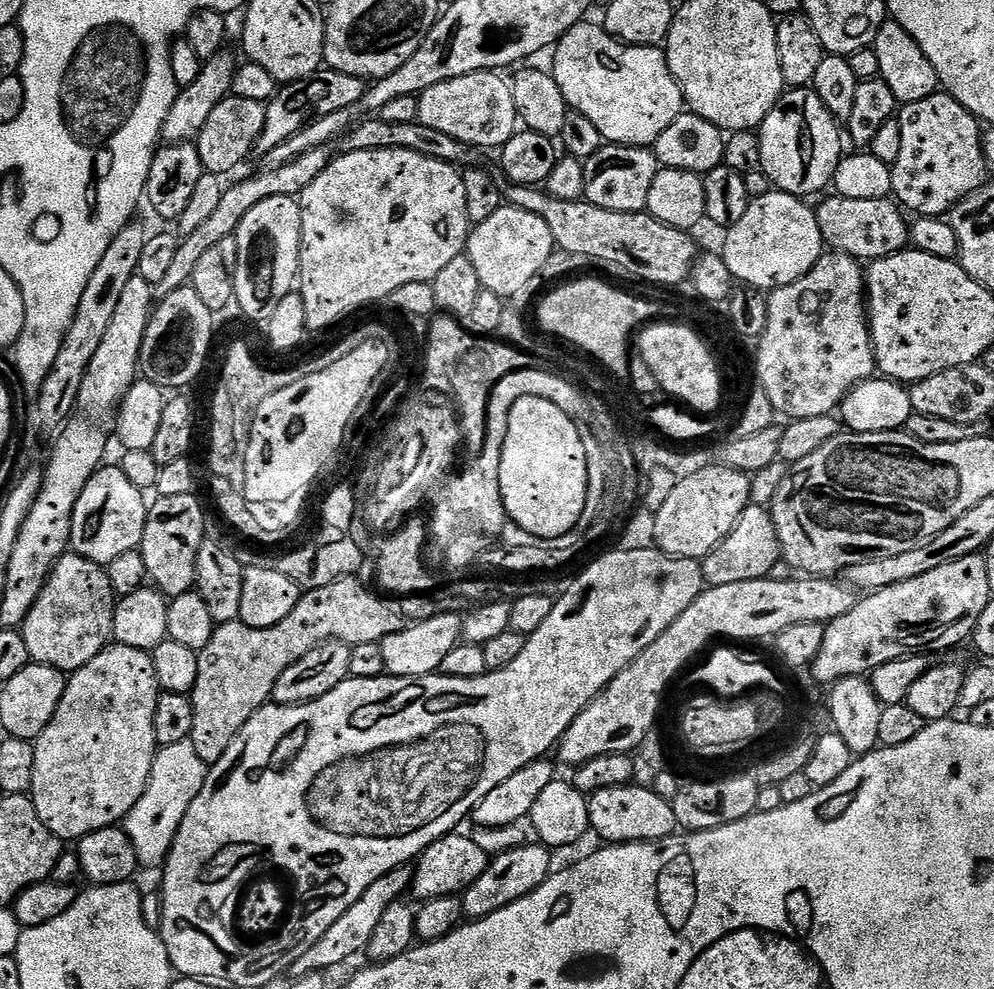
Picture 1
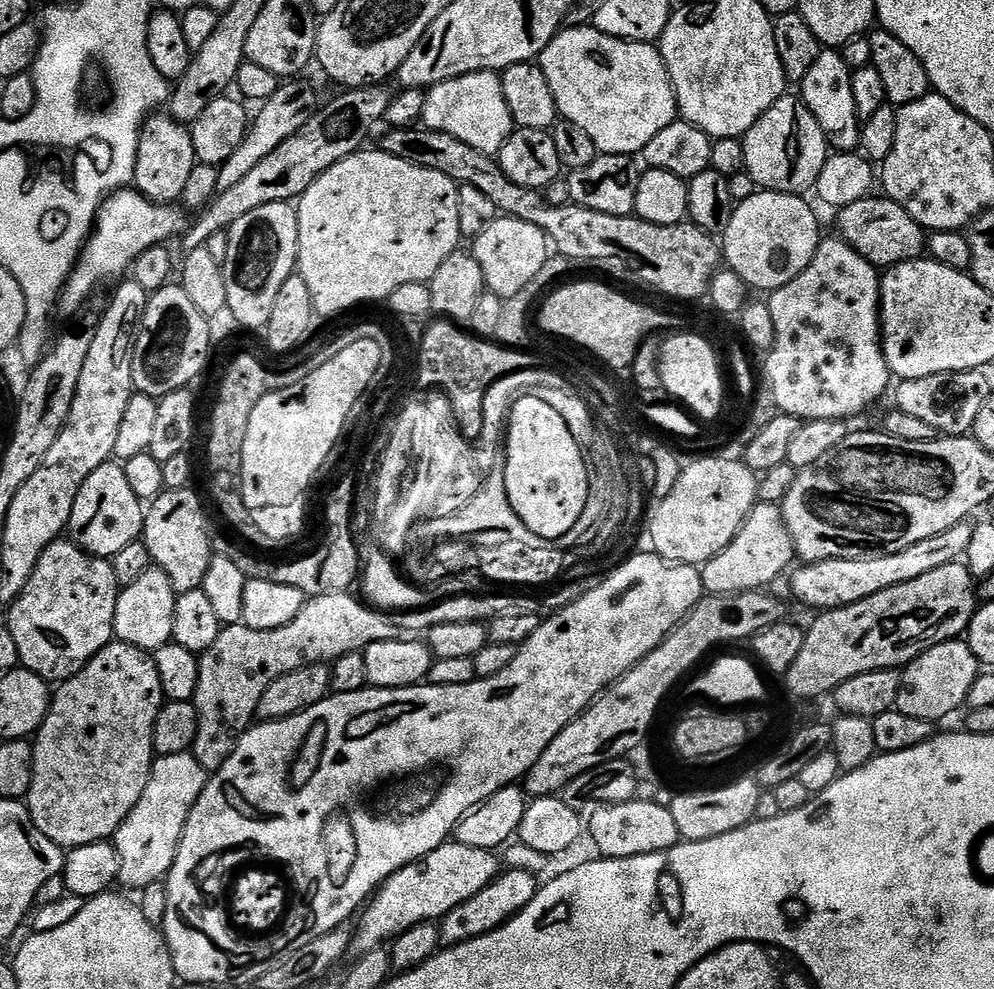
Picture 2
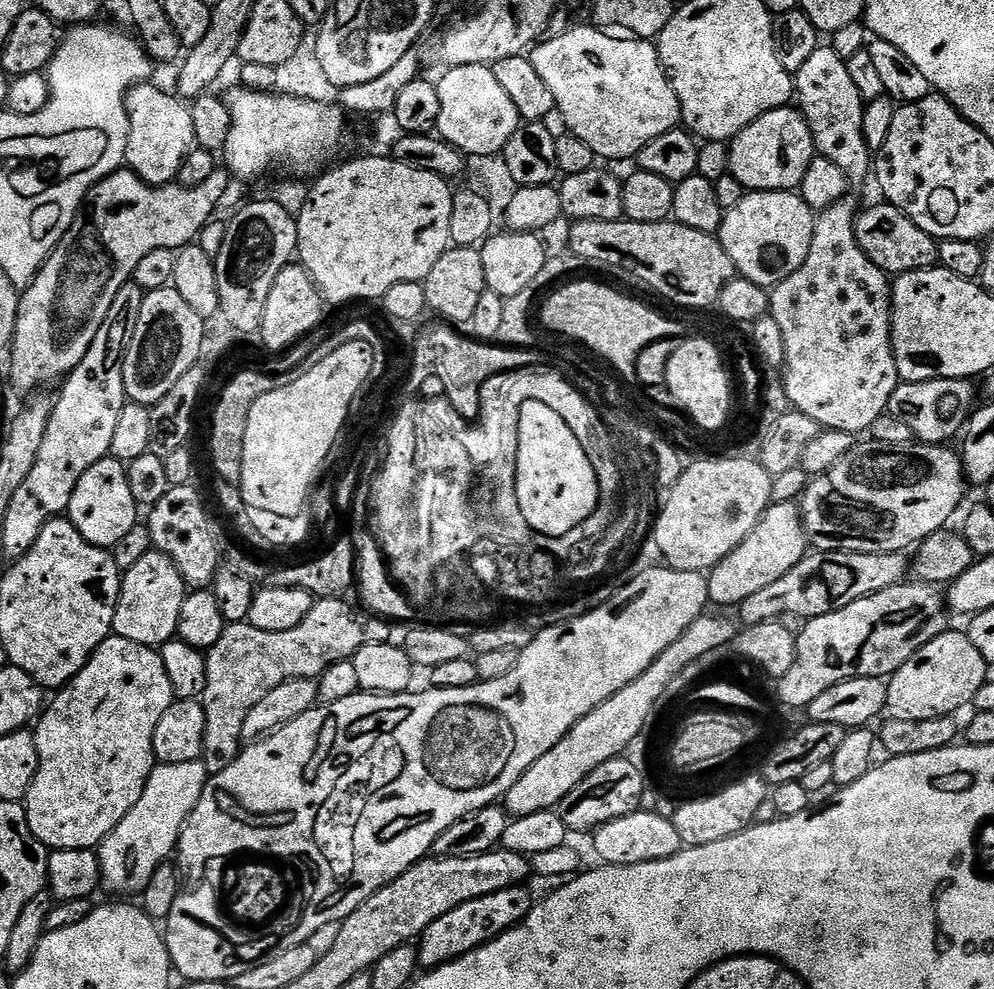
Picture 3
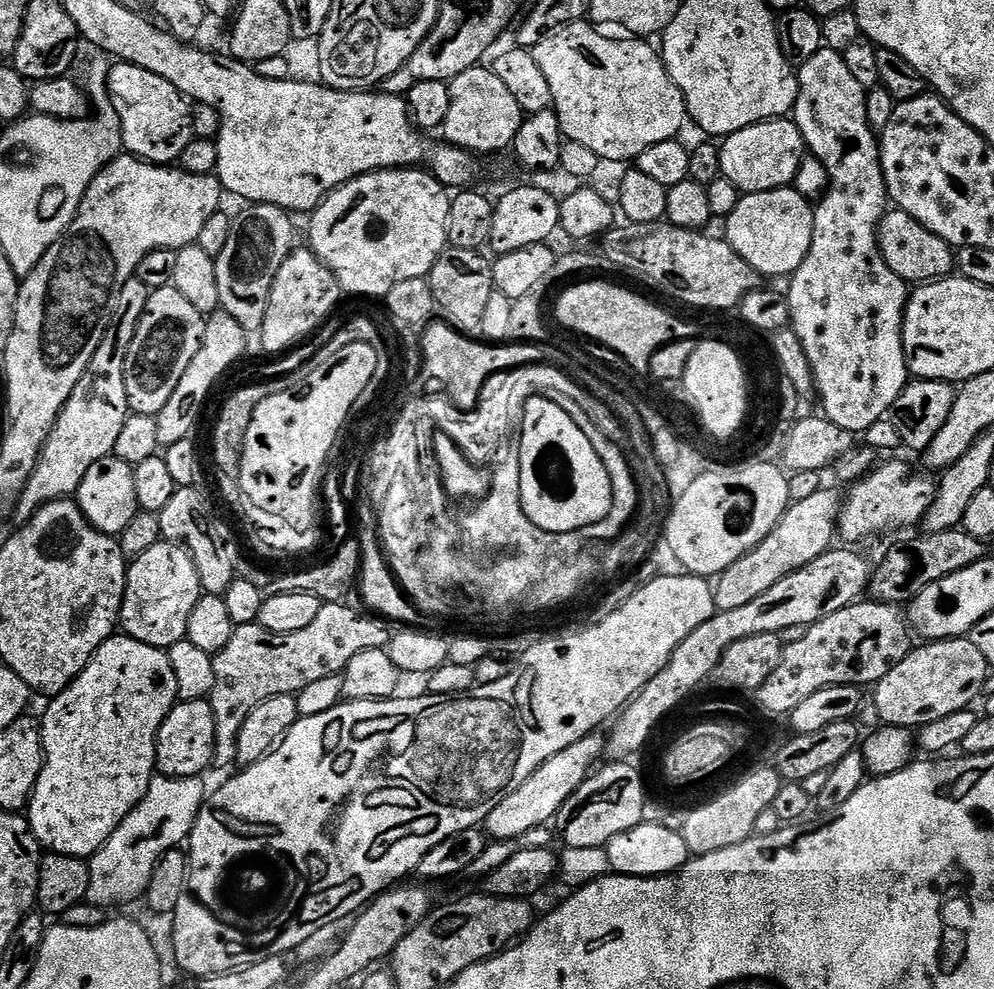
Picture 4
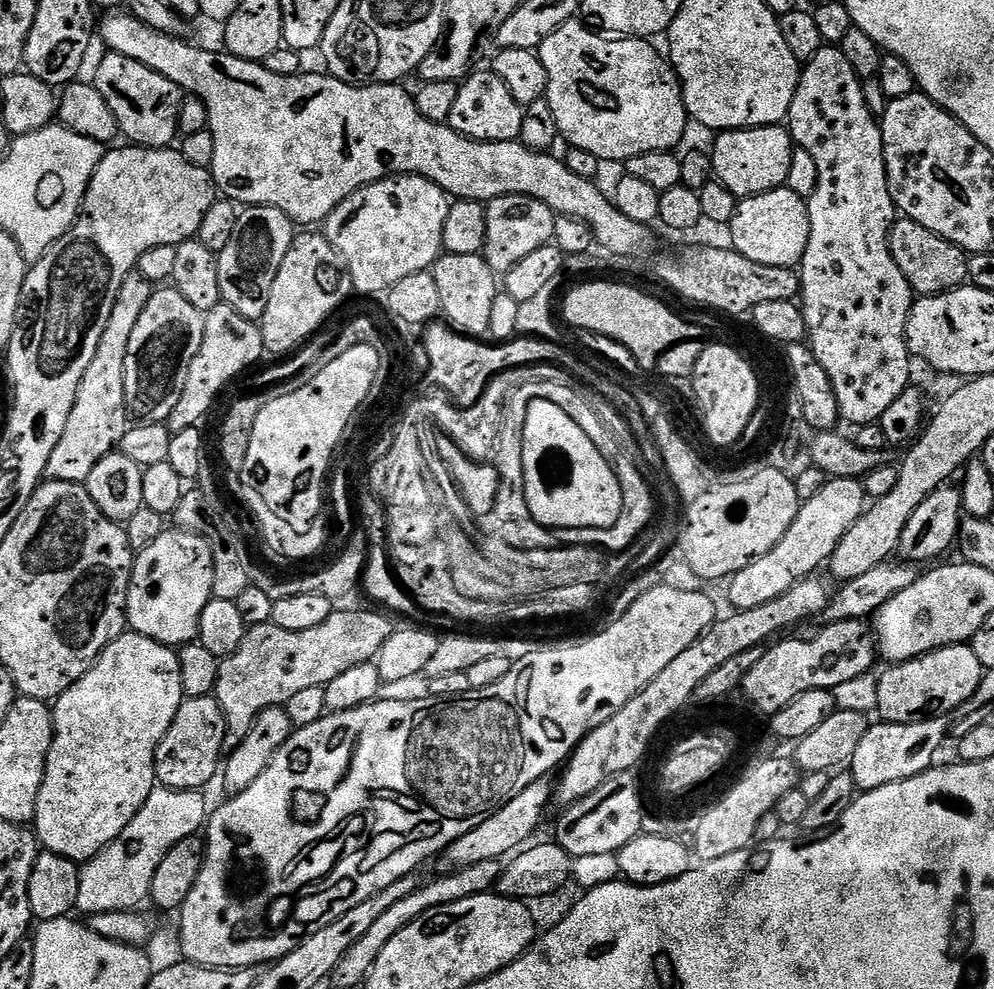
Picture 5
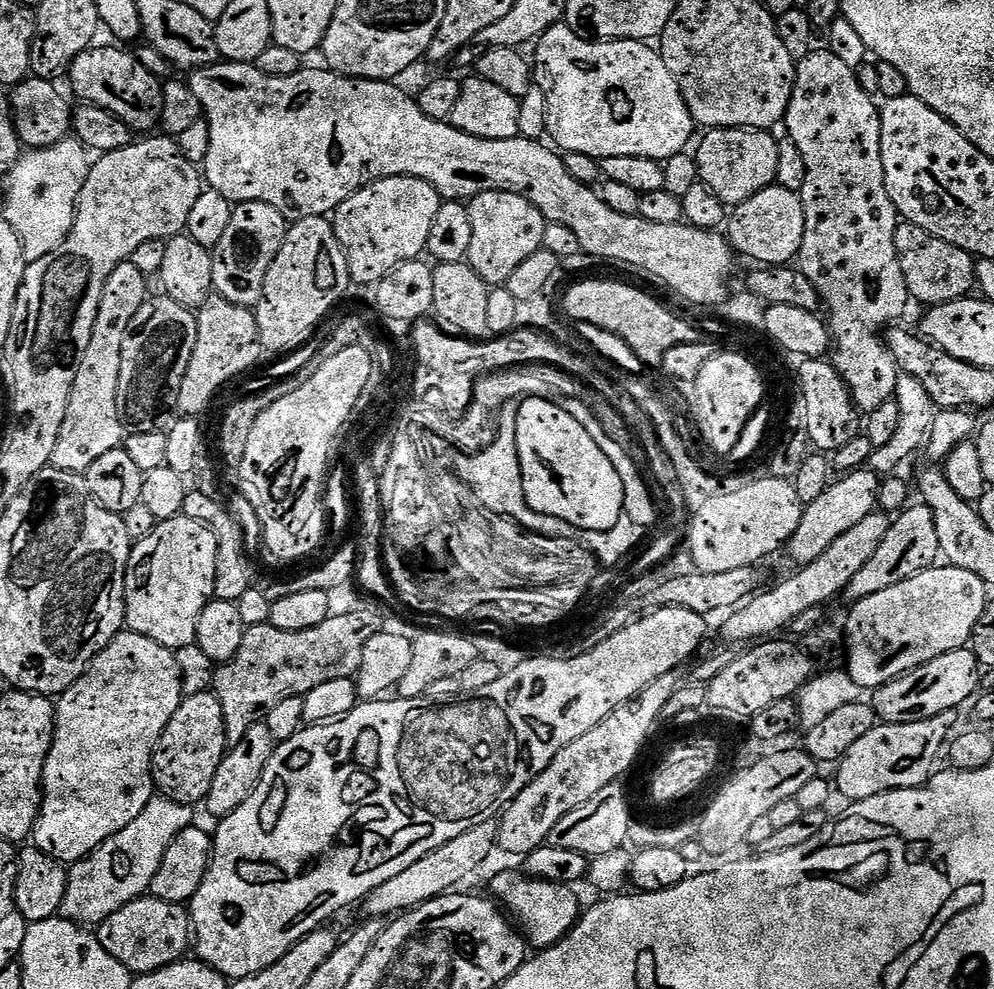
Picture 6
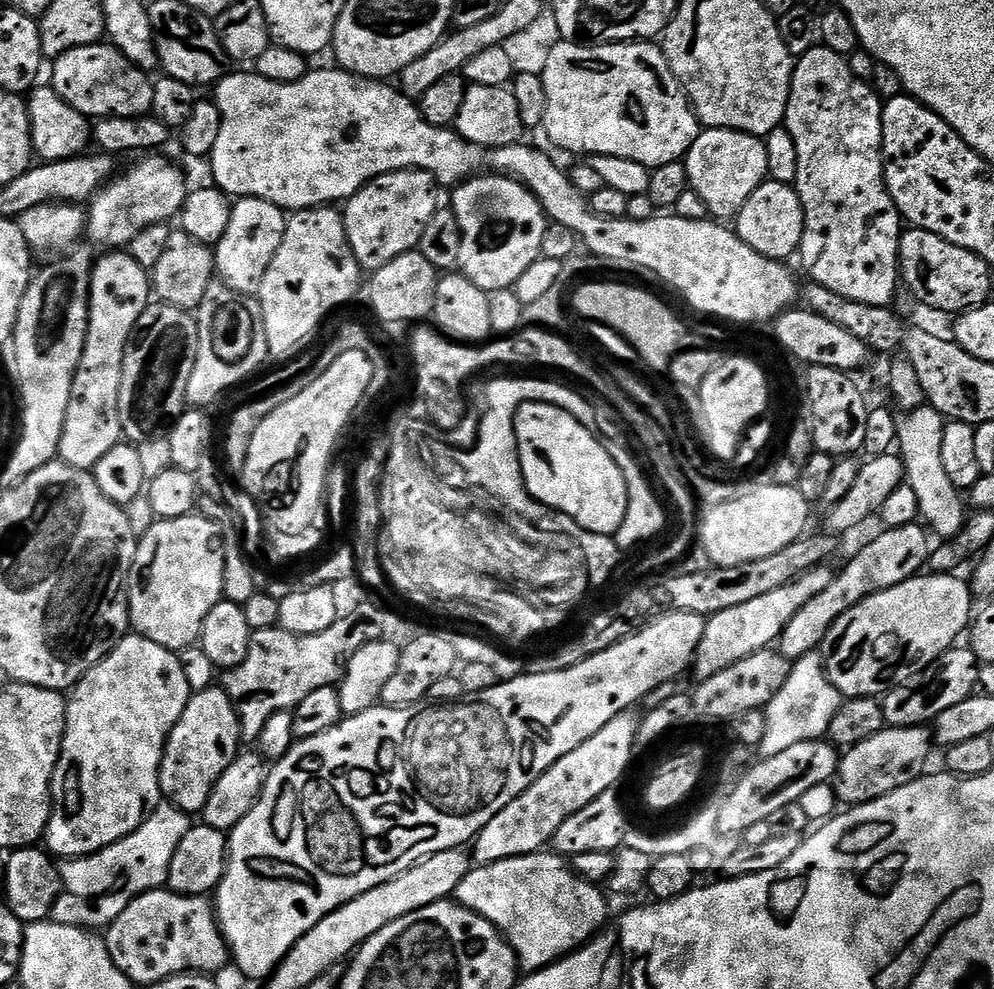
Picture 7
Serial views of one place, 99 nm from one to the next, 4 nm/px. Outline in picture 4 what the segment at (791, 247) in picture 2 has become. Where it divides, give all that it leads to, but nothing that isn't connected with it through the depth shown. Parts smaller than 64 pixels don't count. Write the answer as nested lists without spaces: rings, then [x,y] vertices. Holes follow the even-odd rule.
[[[792,186],[769,192],[749,192],[741,195],[739,199],[728,216],[728,233],[726,233],[728,244],[734,250],[738,250],[738,254],[742,254],[742,258],[746,258],[746,262],[750,262],[750,266],[754,266],[754,270],[758,270],[761,277],[791,277],[792,273],[798,270],[798,266],[802,266],[810,250],[810,242],[814,238],[813,205]]]

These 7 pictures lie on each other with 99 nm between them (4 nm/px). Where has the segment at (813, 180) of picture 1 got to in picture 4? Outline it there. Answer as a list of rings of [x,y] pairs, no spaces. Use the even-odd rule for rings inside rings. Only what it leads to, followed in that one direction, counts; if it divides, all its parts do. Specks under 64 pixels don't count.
[[[788,118],[746,126],[746,130],[723,137],[719,150],[721,177],[725,181],[728,179],[740,194],[789,187],[795,181],[798,166],[806,155],[802,134],[795,122]]]

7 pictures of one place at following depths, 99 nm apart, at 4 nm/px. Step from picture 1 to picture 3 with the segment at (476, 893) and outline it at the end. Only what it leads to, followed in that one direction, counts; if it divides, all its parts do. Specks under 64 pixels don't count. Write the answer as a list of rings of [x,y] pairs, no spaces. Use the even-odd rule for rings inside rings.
[[[519,886],[504,889],[500,893],[486,894],[485,897],[474,898],[438,918],[419,937],[420,968],[431,970],[439,968],[441,964],[449,964],[451,960],[457,960],[475,948],[489,944],[494,938],[521,924],[530,914],[534,903],[534,897],[526,889],[527,887]]]

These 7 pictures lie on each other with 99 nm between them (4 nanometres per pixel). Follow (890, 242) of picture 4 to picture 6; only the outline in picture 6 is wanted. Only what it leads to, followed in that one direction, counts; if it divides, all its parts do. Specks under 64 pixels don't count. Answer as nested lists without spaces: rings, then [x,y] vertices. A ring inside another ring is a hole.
[[[904,222],[896,229],[896,257],[902,266],[902,278],[908,287],[909,297],[913,301],[921,300],[924,306],[949,304],[955,300],[963,300],[969,295],[968,291],[976,288],[976,262],[977,257],[970,255],[966,250],[954,246],[950,242],[942,242],[942,238],[934,238],[926,230]]]

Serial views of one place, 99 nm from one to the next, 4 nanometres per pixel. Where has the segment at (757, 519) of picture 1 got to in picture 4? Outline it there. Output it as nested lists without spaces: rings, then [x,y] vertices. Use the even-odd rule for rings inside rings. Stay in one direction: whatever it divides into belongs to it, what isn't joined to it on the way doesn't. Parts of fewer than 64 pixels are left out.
[[[821,486],[818,494],[805,498],[803,502],[789,503],[784,517],[774,530],[770,530],[764,541],[742,558],[738,558],[734,566],[720,573],[714,584],[716,612],[738,610],[738,606],[746,606],[752,599],[766,594],[770,586],[782,582],[782,578],[786,578],[791,572],[806,567],[814,562],[814,558],[829,551],[838,536],[841,503],[841,493],[836,493],[828,486]]]

